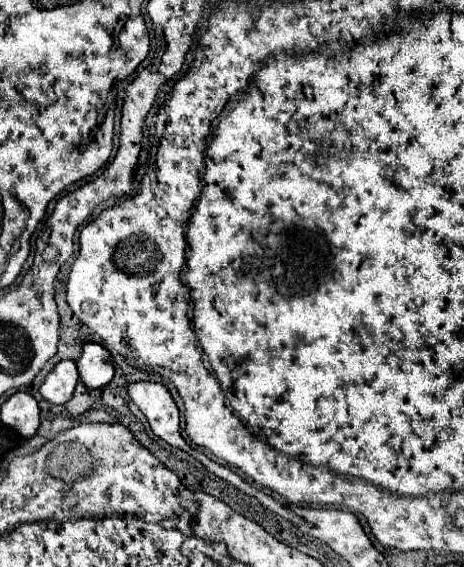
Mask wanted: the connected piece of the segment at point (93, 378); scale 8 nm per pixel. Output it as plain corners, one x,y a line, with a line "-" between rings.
85,343
83,353
77,359
79,379
87,389
99,389
113,379
113,363
111,355
99,343

